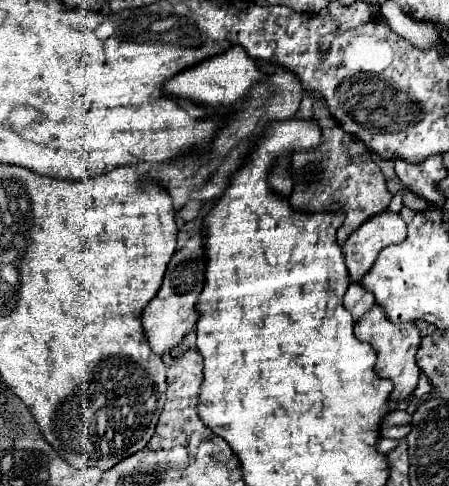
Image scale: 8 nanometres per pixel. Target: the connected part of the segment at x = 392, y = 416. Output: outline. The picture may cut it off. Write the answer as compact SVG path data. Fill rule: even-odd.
M394 410L386 416L382 424L382 436L384 438L406 438L410 434L412 416L402 410Z

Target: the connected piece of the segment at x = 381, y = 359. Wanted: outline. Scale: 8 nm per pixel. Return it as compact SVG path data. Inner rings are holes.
M374 304L374 308L354 324L354 334L358 340L368 342L374 348L376 376L388 378L394 382L394 392L390 394L392 400L408 398L414 392L414 388L418 384L418 376L420 376L420 368L416 364L416 350L420 348L420 332L418 332L416 324L412 322L392 324L388 320L386 312L380 310L378 304Z

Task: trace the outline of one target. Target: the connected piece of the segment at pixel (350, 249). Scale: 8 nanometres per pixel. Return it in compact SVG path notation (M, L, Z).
M382 212L366 220L344 244L344 260L352 280L360 280L376 262L380 248L400 244L406 238L406 222L400 214Z

